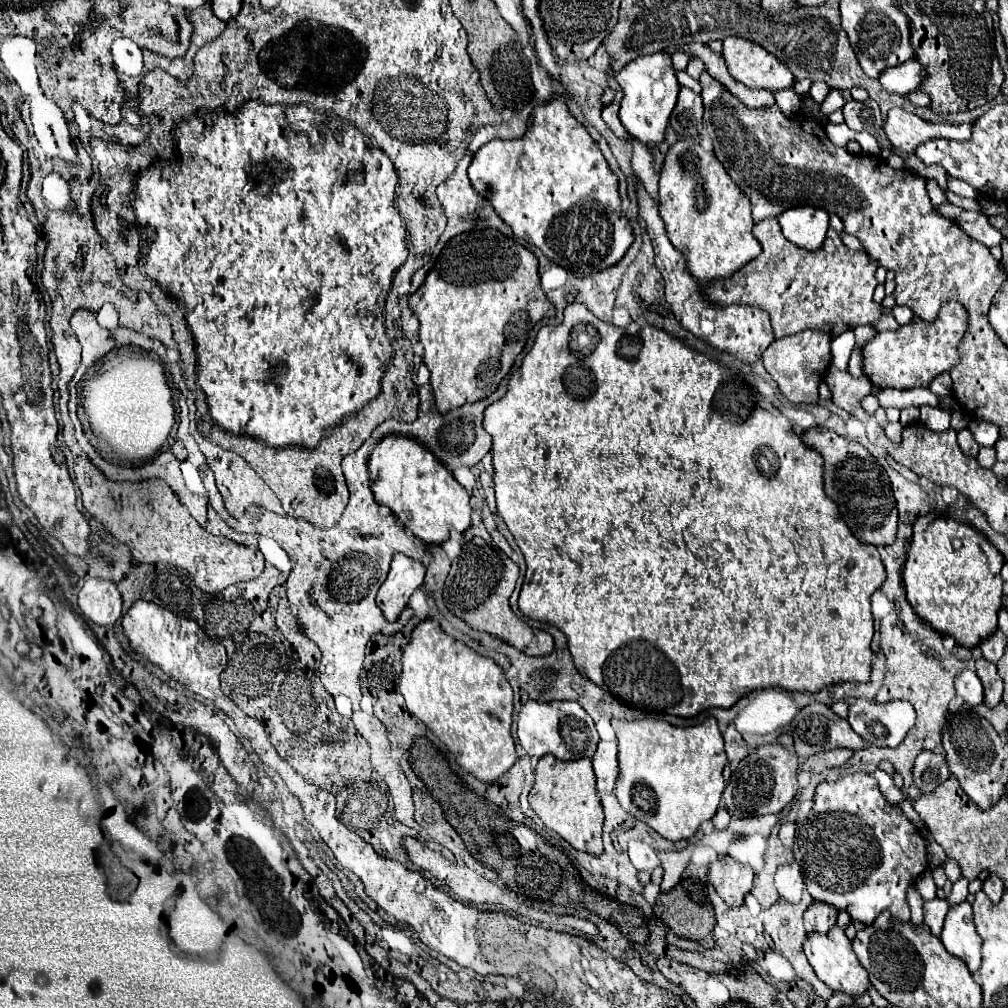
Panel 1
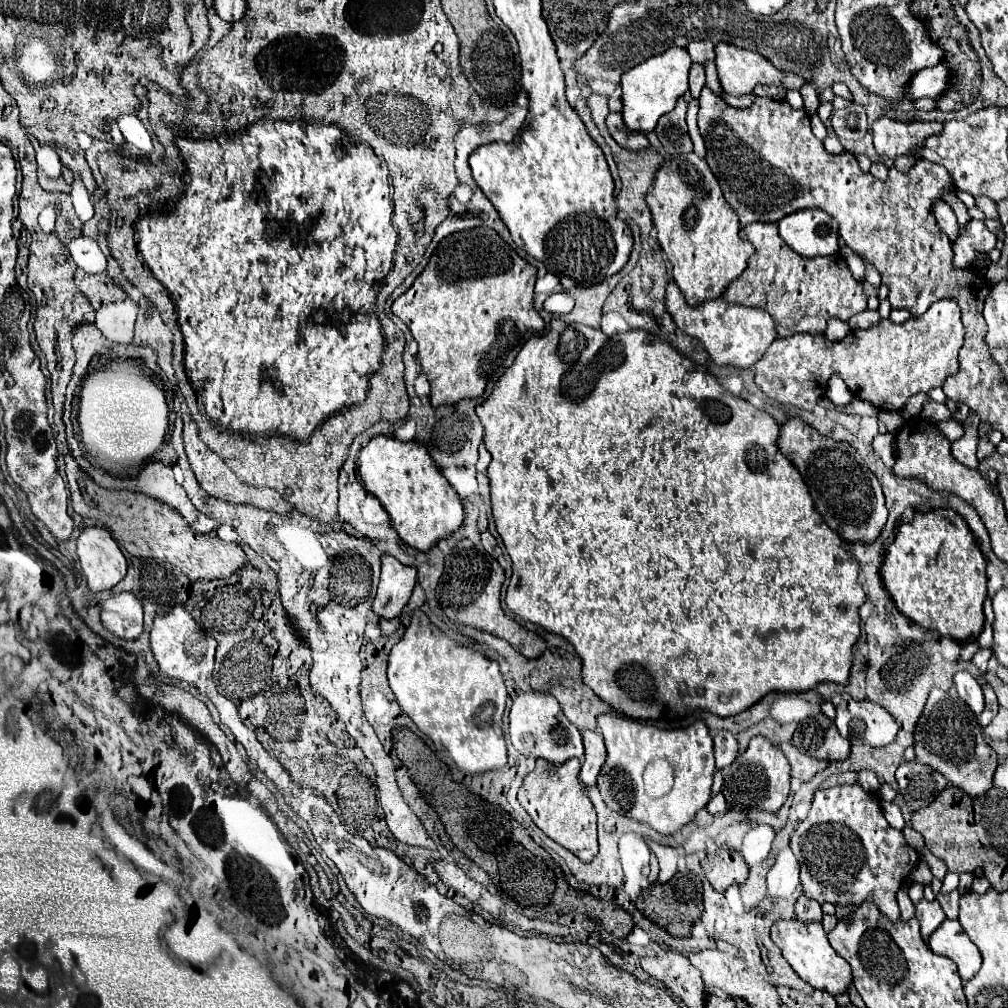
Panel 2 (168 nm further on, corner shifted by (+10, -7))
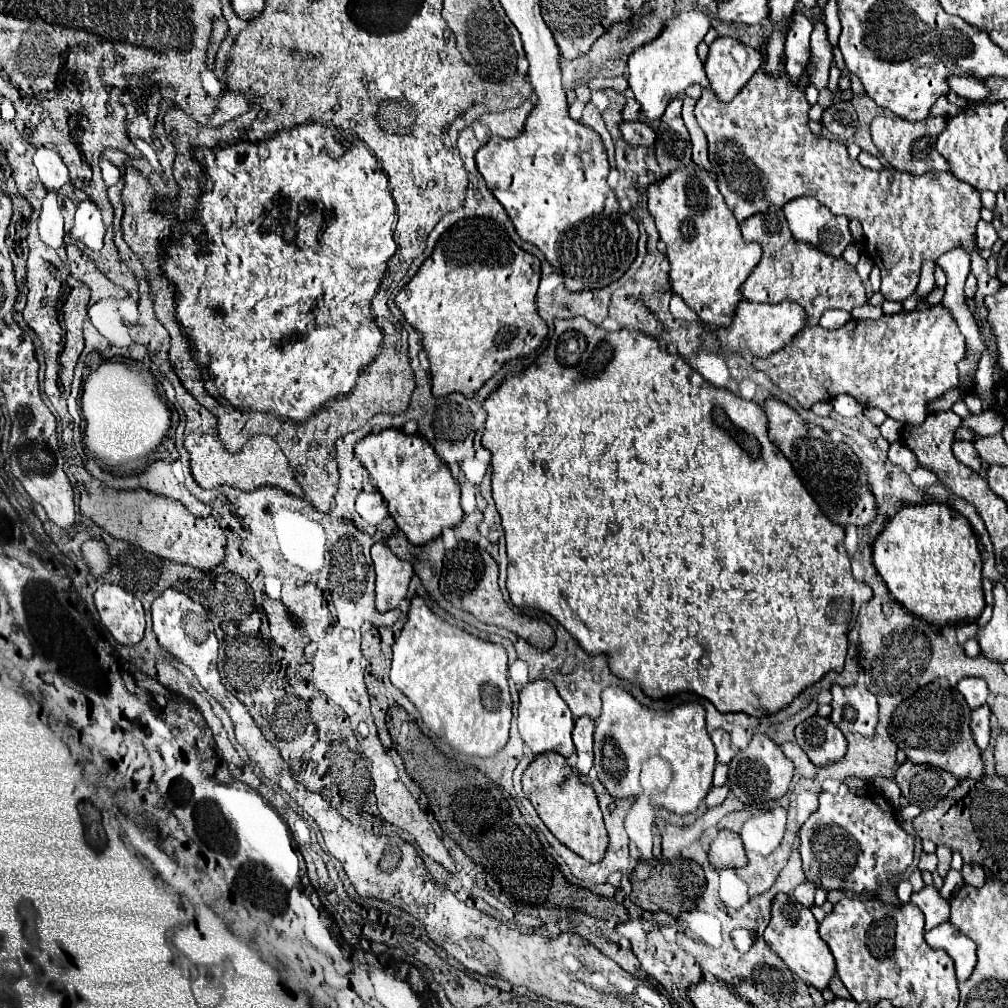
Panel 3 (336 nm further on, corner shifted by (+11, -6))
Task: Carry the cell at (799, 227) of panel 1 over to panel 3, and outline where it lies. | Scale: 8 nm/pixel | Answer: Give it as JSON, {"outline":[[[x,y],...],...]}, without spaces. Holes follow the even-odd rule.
{"outline":[[[797,198],[789,202],[783,212],[797,242],[811,244],[831,256],[841,256],[845,246],[853,242],[847,228],[849,220],[835,216],[815,198]]]}

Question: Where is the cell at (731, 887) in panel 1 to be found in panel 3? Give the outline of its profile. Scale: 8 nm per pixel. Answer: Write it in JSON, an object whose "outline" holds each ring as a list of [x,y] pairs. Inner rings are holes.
{"outline":[[[721,830],[709,848],[709,864],[715,870],[743,868],[747,864],[747,856],[745,856],[739,834],[735,834],[731,830]]]}

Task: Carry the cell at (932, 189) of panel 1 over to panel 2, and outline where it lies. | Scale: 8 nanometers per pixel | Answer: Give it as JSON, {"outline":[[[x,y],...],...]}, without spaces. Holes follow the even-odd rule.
{"outline":[[[936,201],[936,205],[934,205],[934,215],[936,215],[936,221],[938,221],[940,229],[942,229],[942,231],[950,237],[950,241],[954,243],[954,239],[958,239],[958,231],[960,231],[954,211],[952,211],[944,201],[942,201],[942,203]]]}

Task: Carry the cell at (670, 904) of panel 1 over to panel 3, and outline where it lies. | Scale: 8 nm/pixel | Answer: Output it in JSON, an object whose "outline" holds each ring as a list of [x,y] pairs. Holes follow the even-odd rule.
{"outline":[[[675,860],[675,862],[657,864],[657,866],[653,862],[651,866],[637,866],[635,872],[631,874],[631,882],[633,882],[631,900],[637,906],[641,906],[651,914],[667,912],[673,918],[679,918],[683,912],[693,910],[697,906],[697,898],[701,896],[707,884],[703,868],[693,860]]]}

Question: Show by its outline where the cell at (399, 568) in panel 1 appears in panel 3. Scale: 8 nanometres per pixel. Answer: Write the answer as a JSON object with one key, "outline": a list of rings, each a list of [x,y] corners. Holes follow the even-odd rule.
{"outline":[[[375,544],[371,550],[371,558],[377,574],[375,588],[375,606],[379,612],[389,612],[399,608],[399,602],[405,598],[409,580],[413,576],[413,566],[409,562],[399,560],[385,544]]]}

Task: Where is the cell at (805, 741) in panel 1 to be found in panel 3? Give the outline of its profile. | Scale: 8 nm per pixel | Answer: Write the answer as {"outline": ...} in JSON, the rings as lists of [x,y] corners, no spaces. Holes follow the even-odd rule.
{"outline":[[[811,716],[801,722],[795,728],[795,738],[815,766],[837,762],[847,752],[847,740],[843,732],[823,716]]]}

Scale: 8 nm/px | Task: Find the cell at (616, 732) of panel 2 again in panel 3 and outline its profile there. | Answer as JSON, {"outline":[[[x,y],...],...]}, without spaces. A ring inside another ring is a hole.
{"outline":[[[607,688],[601,698],[603,712],[595,724],[595,770],[609,794],[617,800],[629,798],[631,794],[641,794],[641,764],[651,756],[661,756],[671,762],[673,780],[665,792],[651,796],[651,804],[679,816],[695,812],[711,788],[715,768],[715,748],[705,730],[703,706],[689,702],[669,712],[655,712],[643,708],[623,688]]]}

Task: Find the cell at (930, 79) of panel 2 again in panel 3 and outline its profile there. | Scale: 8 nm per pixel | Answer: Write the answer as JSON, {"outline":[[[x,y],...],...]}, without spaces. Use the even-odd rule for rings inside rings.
{"outline":[[[949,76],[947,86],[951,92],[955,92],[957,96],[963,96],[967,100],[979,102],[989,96],[989,90],[983,86],[983,80],[973,78],[973,76]]]}

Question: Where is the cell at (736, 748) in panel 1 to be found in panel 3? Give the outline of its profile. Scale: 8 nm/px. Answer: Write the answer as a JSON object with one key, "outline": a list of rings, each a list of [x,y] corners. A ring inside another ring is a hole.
{"outline":[[[717,728],[717,730],[711,732],[711,740],[713,740],[713,744],[715,744],[717,762],[727,764],[727,762],[733,758],[733,754],[735,754],[735,748],[733,748],[733,744],[731,744],[731,736],[729,736],[725,730]]]}

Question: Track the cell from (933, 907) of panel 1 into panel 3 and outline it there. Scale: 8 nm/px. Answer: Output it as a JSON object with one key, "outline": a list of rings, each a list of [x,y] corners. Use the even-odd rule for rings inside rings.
{"outline":[[[925,886],[923,890],[911,894],[911,902],[925,914],[925,930],[949,920],[949,902],[939,896],[935,886]]]}

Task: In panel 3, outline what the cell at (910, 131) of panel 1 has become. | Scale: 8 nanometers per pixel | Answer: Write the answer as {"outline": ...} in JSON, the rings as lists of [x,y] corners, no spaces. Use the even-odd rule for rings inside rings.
{"outline":[[[927,116],[925,120],[917,120],[917,122],[909,122],[901,118],[895,118],[895,120],[875,118],[871,122],[871,136],[877,150],[897,170],[907,170],[911,174],[923,174],[931,170],[949,170],[949,166],[945,166],[945,158],[941,158],[941,154],[935,150],[935,140],[945,130],[945,122],[947,120],[939,116]]]}

